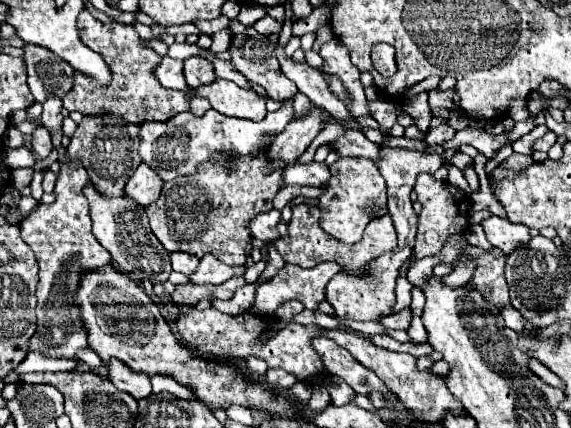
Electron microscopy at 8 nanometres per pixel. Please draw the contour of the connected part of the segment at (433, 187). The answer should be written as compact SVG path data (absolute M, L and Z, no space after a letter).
M428 173L418 175L414 191L418 195L418 201L422 203L422 213L418 215L420 217L420 221L418 221L418 235L416 235L414 253L408 259L410 265L420 261L422 257L440 253L450 237L466 235L470 231L468 215L470 215L470 209L472 209L472 201L470 201L470 197L464 191L460 191L454 185L450 185L448 181L438 181L432 175L428 175Z

